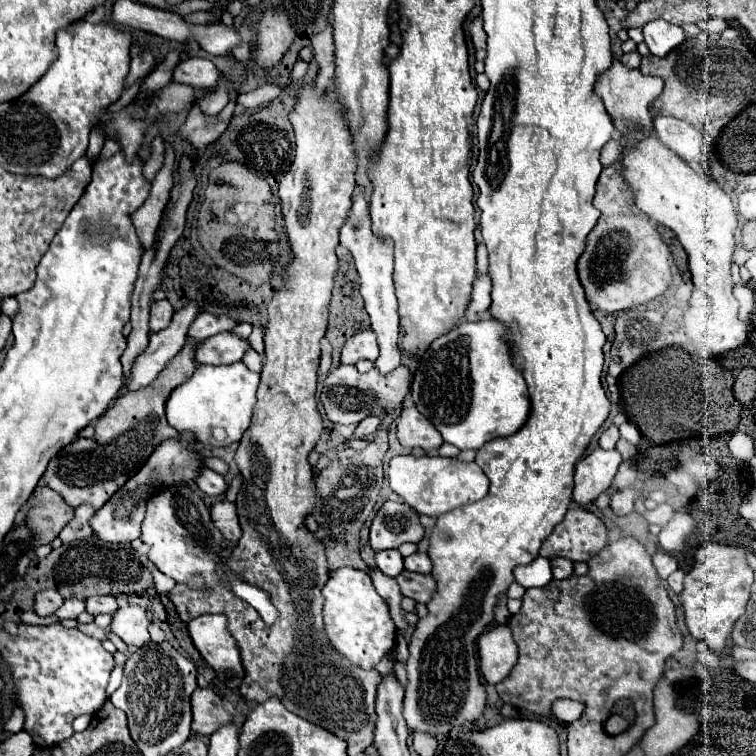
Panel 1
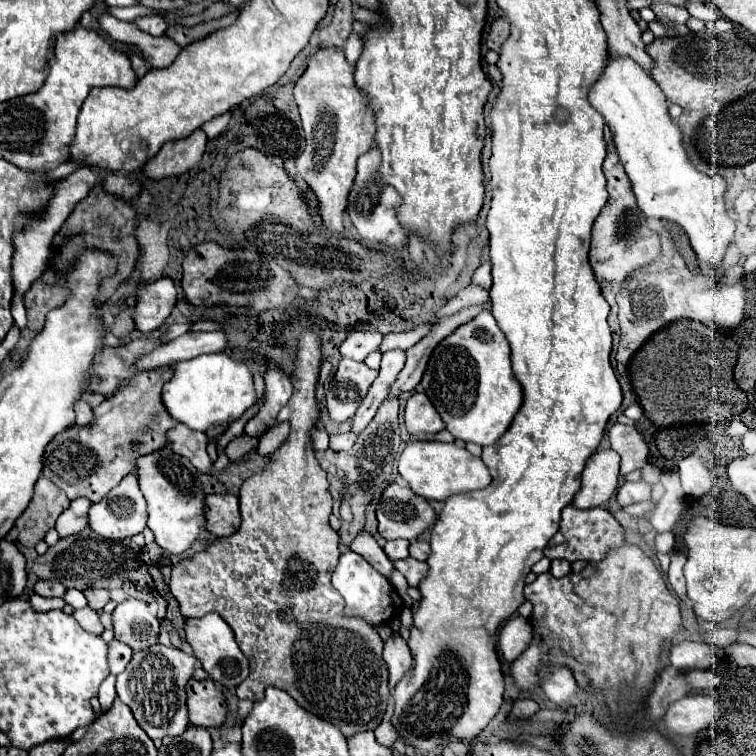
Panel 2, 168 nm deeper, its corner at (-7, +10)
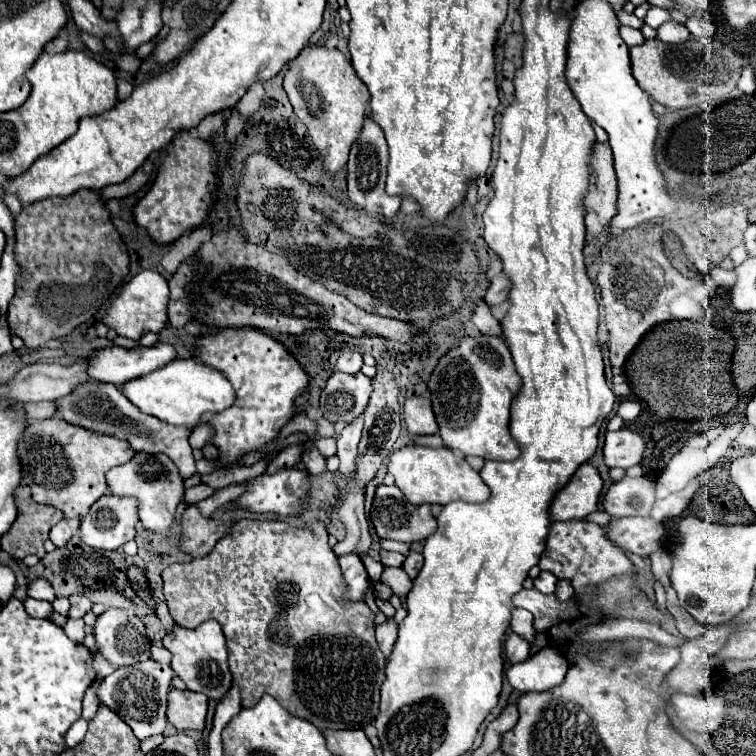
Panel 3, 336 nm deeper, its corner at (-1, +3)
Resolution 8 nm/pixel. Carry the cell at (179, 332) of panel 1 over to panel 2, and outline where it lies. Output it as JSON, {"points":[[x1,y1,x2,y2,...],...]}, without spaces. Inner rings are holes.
{"points":[[134,339,118,347,102,347,102,353,94,359,94,373,104,377,102,385,98,385,98,381,90,383,90,389,86,391,112,395,118,385,128,383,136,375,136,359,150,353,156,345,160,345,156,339]]}

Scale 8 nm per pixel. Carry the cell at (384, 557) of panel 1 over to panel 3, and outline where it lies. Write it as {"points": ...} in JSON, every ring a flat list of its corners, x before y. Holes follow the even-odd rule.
{"points":[[380,550,380,562,384,566,402,566,404,556,398,552,388,552,388,550]]}

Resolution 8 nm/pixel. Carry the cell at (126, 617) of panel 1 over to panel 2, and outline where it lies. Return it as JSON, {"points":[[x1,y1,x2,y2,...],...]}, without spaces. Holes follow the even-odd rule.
{"points":[[138,599,122,601,114,609,112,629,114,637,132,651,144,651,158,643,158,619,148,611,148,605]]}

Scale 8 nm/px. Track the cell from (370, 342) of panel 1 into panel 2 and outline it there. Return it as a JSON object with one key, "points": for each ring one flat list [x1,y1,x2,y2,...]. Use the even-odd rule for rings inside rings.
{"points":[[352,331,348,339,342,343,342,357,350,357,354,361,364,361,368,353,376,351,382,341,382,333,378,331]]}

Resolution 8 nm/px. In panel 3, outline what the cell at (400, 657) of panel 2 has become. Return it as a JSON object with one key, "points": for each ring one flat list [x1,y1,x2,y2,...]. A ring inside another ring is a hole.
{"points":[[386,620,384,624,376,626,376,640,380,644,380,650,384,654,384,658,390,658,392,654,392,648,396,644,396,638,398,638,398,628,394,624,394,620]]}

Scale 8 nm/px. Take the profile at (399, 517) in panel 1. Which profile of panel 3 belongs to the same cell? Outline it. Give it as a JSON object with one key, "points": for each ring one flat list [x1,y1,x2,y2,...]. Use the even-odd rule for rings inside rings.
{"points":[[378,486,376,496,370,510,370,520,376,528,376,534,384,540,398,540,398,542,420,542,426,540,432,532,436,532,436,518,430,514,430,506,412,506,406,496,400,492,398,486]]}

